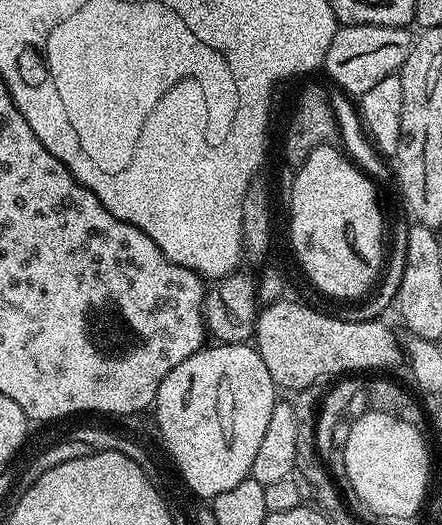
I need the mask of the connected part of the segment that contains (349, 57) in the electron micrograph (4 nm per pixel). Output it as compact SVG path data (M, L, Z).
M375 24L340 25L326 51L323 70L339 87L351 96L360 96L381 79L394 75L403 67L413 43L408 29L377 27Z

